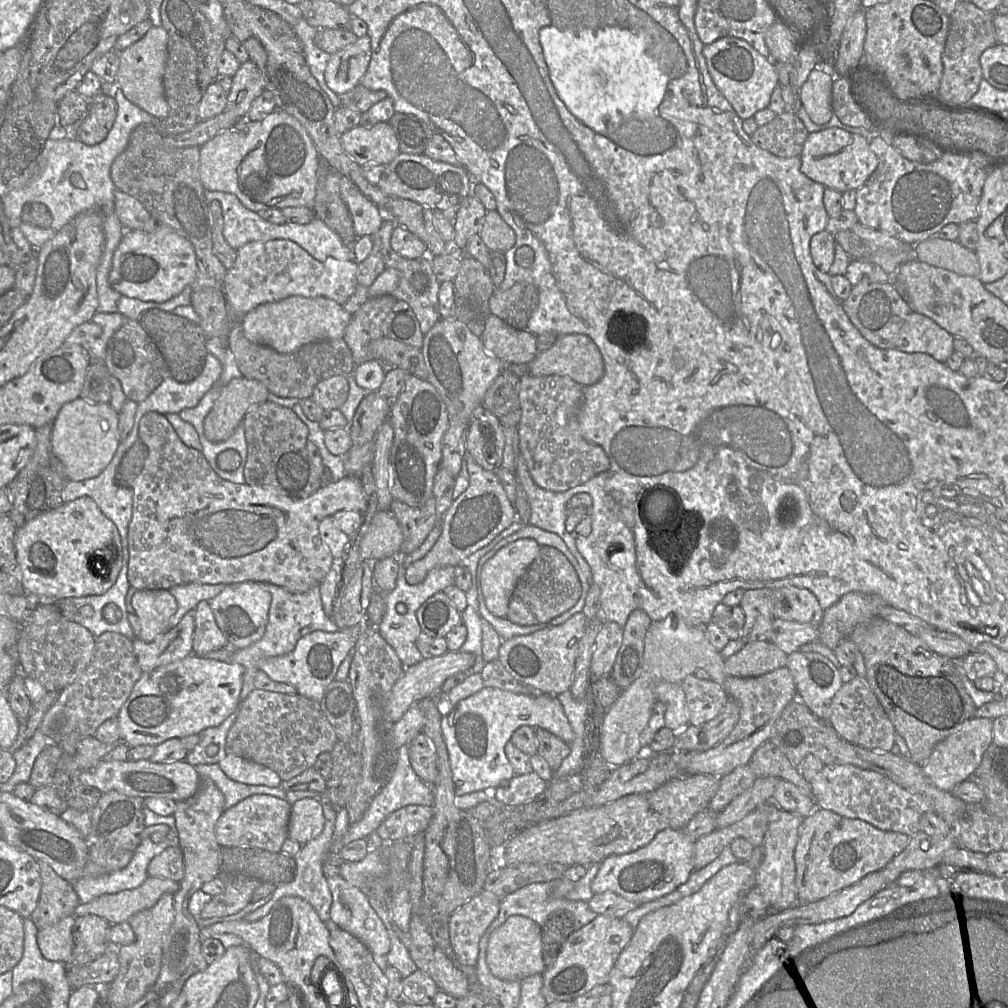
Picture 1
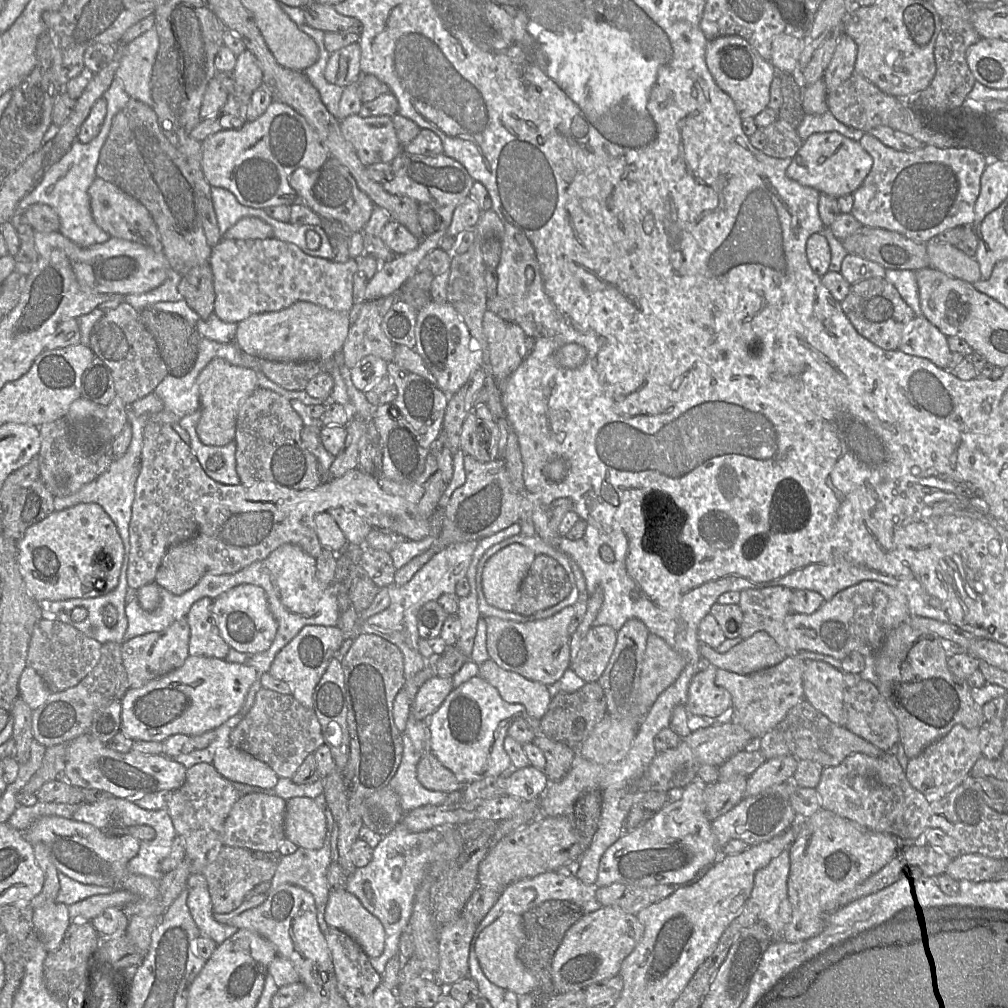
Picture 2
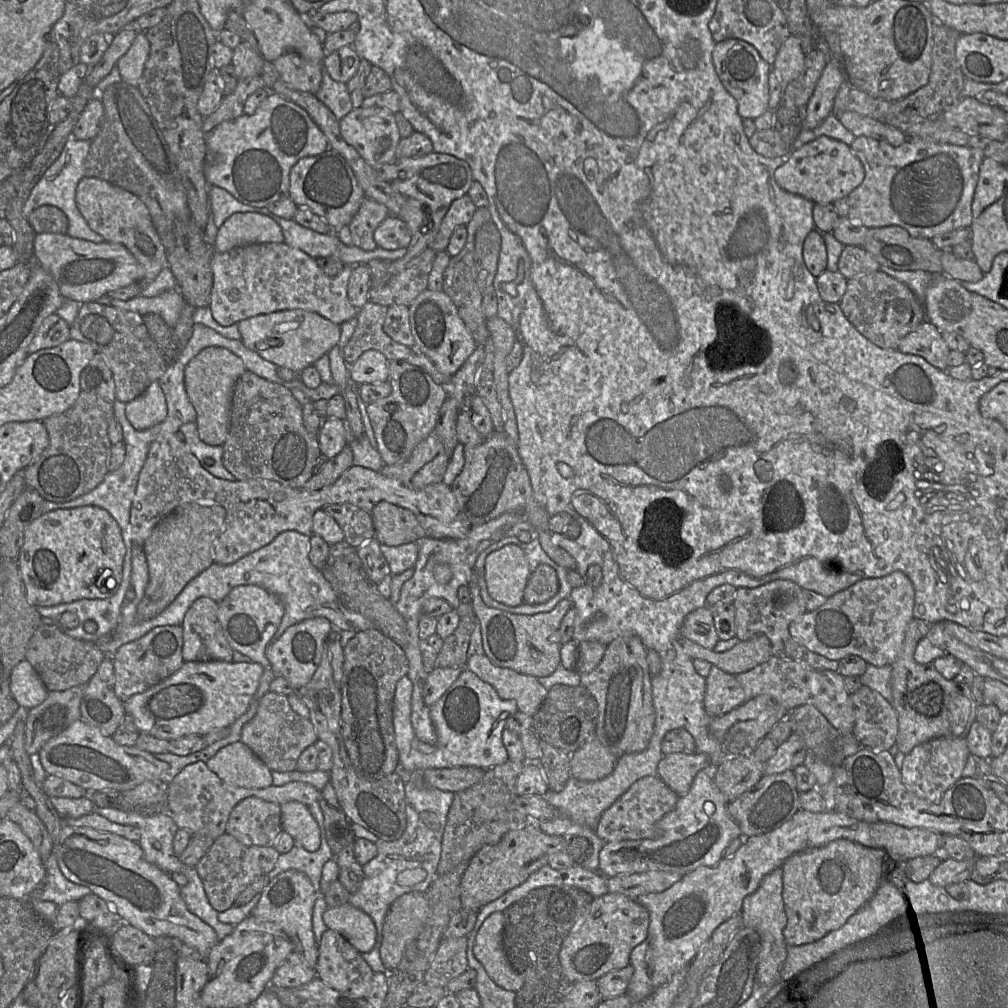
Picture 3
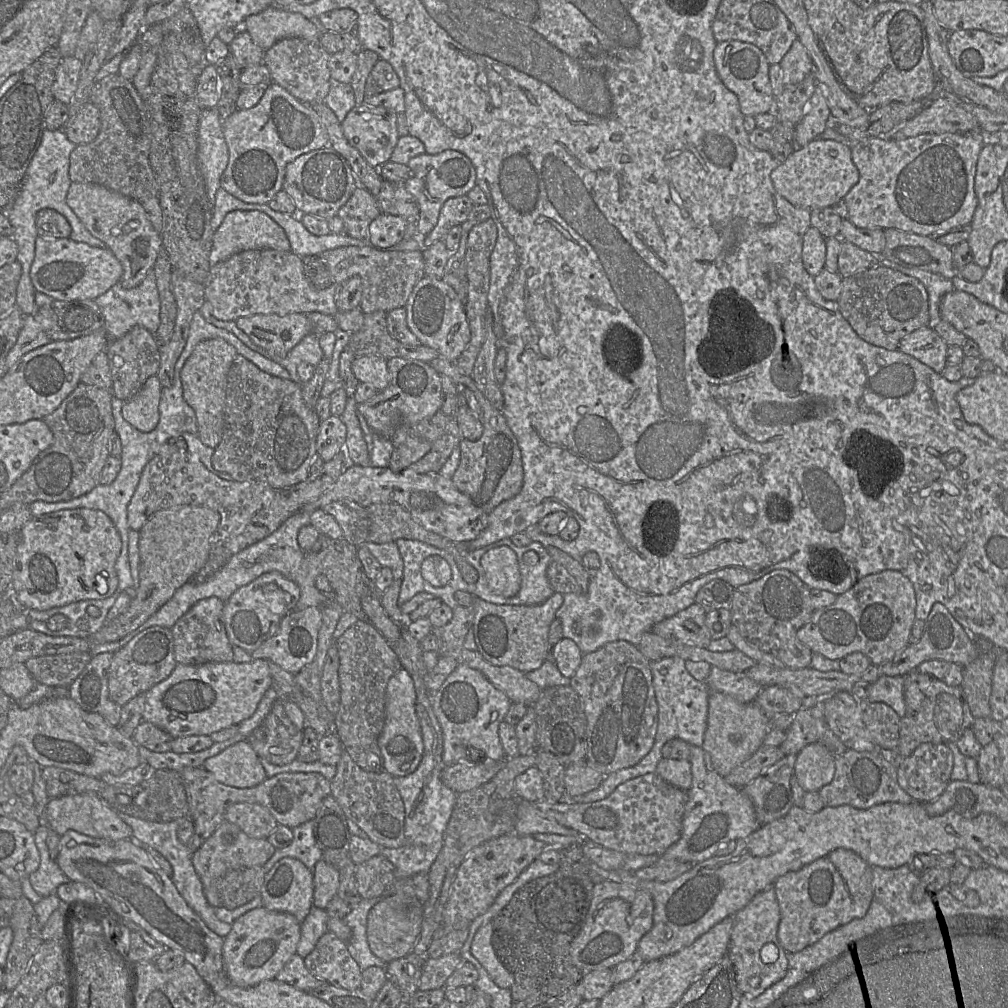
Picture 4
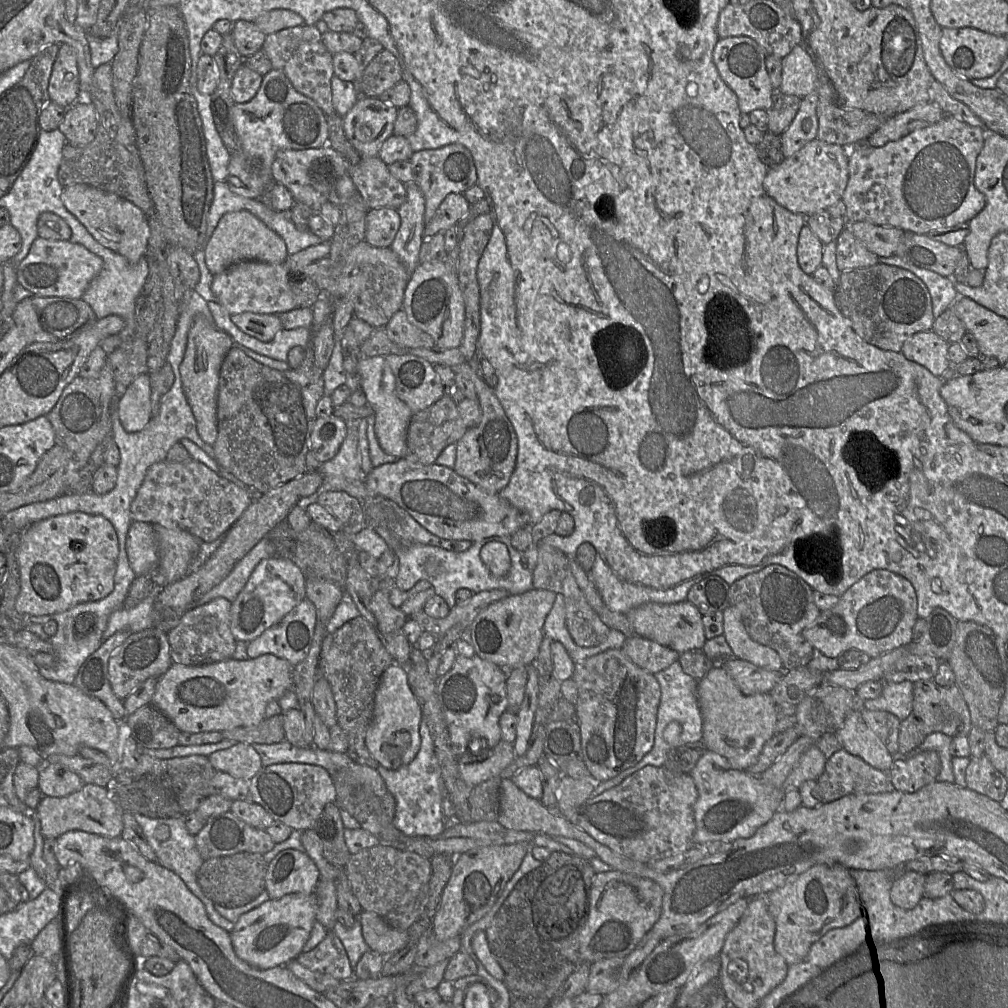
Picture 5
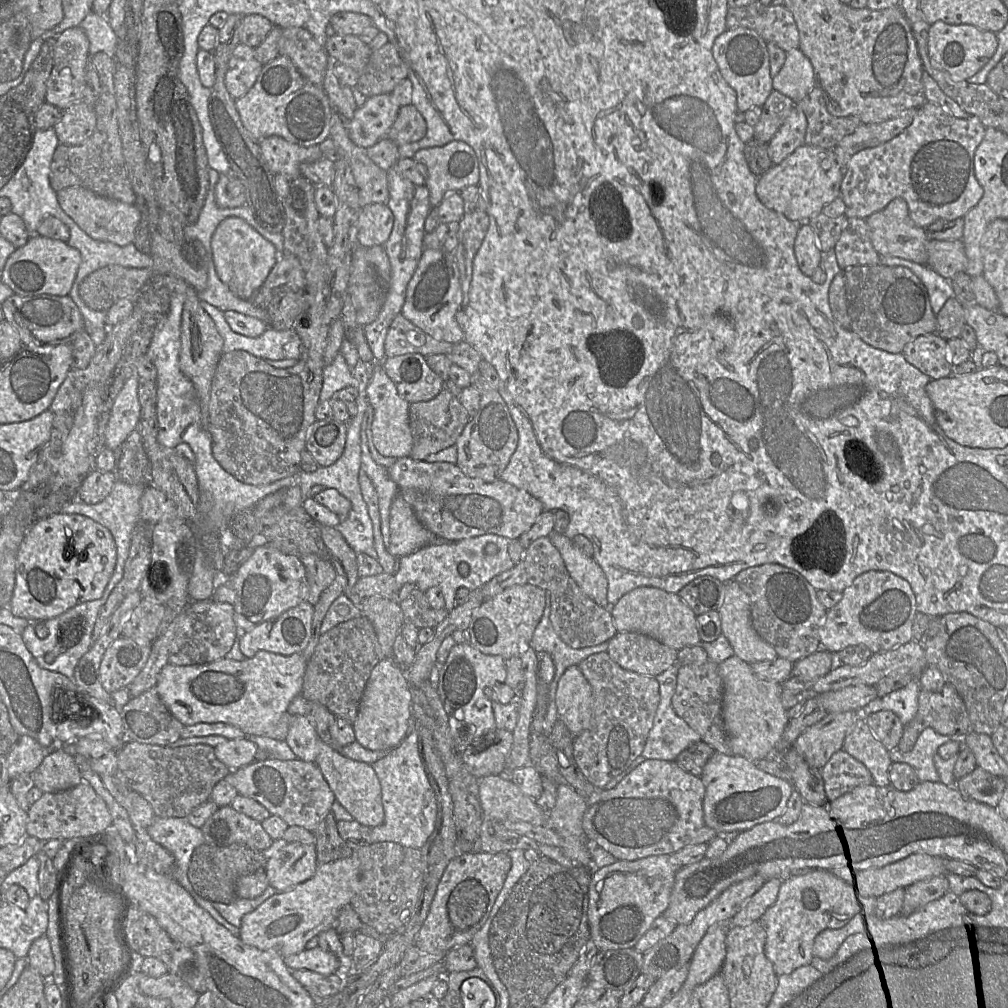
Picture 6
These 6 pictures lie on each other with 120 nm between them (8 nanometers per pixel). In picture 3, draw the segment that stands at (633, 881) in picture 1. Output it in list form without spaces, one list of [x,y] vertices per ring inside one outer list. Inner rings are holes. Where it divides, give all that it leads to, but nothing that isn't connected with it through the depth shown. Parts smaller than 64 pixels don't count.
[[[700,770],[687,794],[679,797],[676,806],[666,813],[657,823],[660,836],[655,839],[622,840],[606,843],[599,853],[599,869],[606,878],[643,873],[649,871],[676,872],[687,874],[699,866],[713,866],[724,856],[726,846],[735,838],[741,837],[741,831],[728,812],[729,801],[718,789],[713,780],[713,770]]]

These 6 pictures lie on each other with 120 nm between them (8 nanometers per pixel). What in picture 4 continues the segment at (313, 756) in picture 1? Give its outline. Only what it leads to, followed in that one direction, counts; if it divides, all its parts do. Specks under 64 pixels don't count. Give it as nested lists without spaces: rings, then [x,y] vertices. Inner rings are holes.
[[[278,698],[262,724],[247,738],[260,759],[275,765],[286,765],[297,759],[303,741],[303,730],[297,728]]]

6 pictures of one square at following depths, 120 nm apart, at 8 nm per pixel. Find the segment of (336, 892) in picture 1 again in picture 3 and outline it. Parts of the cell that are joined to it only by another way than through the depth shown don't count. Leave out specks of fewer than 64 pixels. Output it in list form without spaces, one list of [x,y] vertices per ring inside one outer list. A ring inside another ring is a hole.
[[[350,903],[330,908],[323,914],[329,929],[343,935],[359,952],[369,952],[376,942],[376,926],[372,918]]]

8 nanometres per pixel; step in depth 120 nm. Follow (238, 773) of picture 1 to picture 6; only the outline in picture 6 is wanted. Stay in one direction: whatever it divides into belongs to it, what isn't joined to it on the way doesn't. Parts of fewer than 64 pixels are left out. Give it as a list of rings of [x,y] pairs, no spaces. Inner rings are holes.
[[[247,737],[228,739],[214,747],[216,757],[230,770],[237,770],[255,761],[257,745]]]

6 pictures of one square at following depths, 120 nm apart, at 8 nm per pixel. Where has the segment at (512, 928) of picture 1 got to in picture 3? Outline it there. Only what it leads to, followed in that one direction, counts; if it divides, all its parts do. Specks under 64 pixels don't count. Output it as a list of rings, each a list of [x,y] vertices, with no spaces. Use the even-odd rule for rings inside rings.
[[[495,912],[490,915],[476,935],[473,953],[498,986],[517,992],[522,988],[524,979],[513,969],[504,951],[503,925],[503,913]]]

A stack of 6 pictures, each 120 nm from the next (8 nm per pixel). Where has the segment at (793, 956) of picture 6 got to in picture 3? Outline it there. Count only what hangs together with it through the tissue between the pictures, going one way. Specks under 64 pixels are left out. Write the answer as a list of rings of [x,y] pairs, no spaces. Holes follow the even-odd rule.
[[[837,839],[820,847],[794,853],[782,864],[782,899],[787,922],[783,936],[787,945],[814,942],[841,927],[874,895],[885,878],[889,859],[884,850],[866,847],[847,839]]]

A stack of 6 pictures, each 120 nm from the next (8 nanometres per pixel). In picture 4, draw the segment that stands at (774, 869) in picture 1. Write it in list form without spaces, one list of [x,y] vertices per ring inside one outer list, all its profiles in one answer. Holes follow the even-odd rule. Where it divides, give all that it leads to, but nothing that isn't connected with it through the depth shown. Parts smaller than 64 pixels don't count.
[[[774,886],[756,894],[734,915],[727,956],[733,964],[737,988],[743,996],[756,997],[786,975],[789,964],[787,952],[778,940],[781,919]]]

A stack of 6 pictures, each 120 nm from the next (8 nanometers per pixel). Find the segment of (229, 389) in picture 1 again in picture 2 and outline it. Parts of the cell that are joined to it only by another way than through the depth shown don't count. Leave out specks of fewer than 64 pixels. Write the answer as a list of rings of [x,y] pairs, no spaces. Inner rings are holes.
[[[215,358],[200,372],[198,386],[201,417],[197,425],[197,434],[200,441],[208,446],[225,446],[233,442],[239,409],[259,387],[256,372],[233,365],[222,358]]]

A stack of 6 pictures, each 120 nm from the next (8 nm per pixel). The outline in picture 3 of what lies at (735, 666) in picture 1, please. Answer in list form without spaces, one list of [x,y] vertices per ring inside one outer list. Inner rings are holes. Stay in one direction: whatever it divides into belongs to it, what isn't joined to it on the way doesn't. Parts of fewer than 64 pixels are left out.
[[[765,635],[739,641],[731,649],[720,653],[706,649],[683,636],[679,639],[679,643],[692,659],[706,660],[731,675],[747,672],[772,656],[771,644]]]

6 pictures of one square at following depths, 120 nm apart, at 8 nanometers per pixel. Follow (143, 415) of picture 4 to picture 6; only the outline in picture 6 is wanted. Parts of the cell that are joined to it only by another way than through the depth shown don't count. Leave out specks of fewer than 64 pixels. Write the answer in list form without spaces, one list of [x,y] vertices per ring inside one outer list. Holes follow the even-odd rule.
[[[132,375],[118,394],[105,430],[105,447],[116,451],[134,431],[141,418],[138,398],[139,377]]]

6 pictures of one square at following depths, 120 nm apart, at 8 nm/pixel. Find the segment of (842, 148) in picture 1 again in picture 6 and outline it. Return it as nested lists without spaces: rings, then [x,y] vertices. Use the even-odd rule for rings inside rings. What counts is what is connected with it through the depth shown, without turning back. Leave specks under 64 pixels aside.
[[[803,144],[778,165],[773,165],[756,182],[756,195],[768,209],[794,222],[808,222],[821,213],[824,206],[840,196],[843,169],[838,165],[833,149]]]

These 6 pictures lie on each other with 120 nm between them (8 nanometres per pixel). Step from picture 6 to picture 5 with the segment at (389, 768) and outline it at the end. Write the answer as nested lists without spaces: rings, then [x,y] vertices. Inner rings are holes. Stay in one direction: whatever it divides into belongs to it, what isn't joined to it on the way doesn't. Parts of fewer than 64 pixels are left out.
[[[425,720],[420,723],[419,734],[421,738],[419,752],[408,765],[396,770],[378,765],[376,770],[396,801],[394,826],[409,837],[437,836],[447,827],[447,820],[443,814],[443,799],[446,792],[434,743]]]

